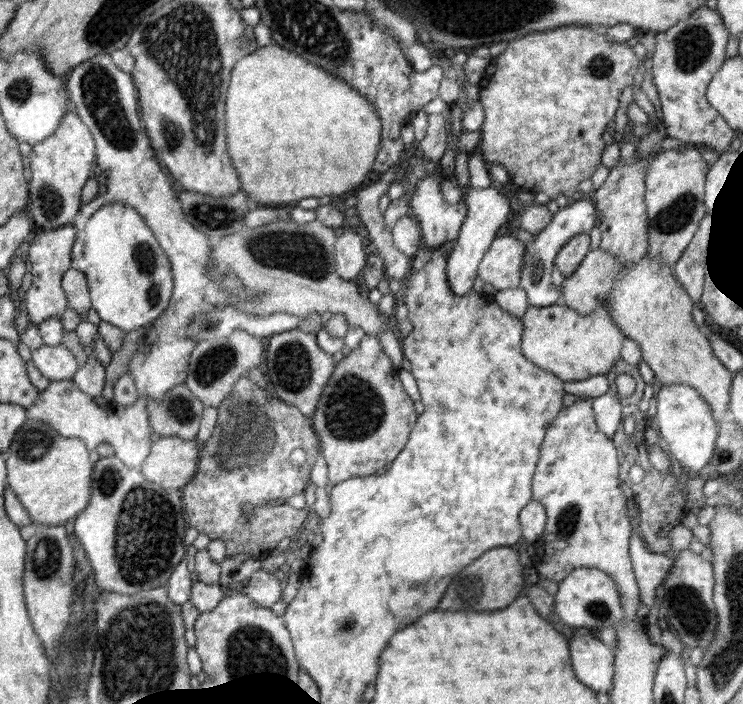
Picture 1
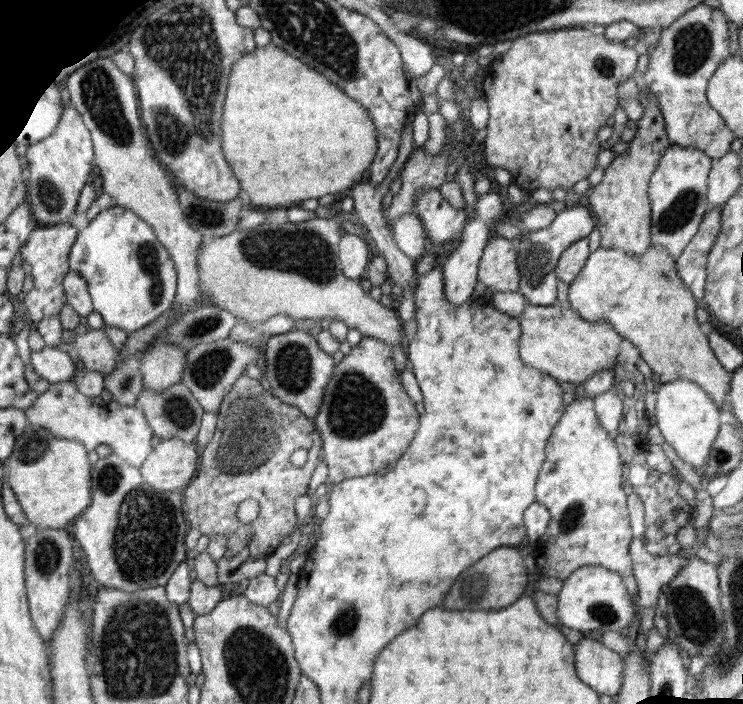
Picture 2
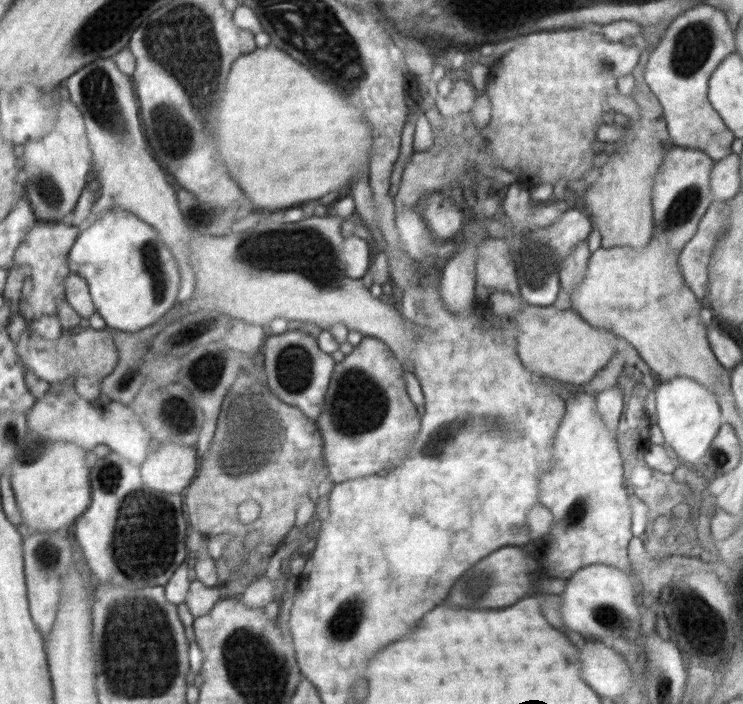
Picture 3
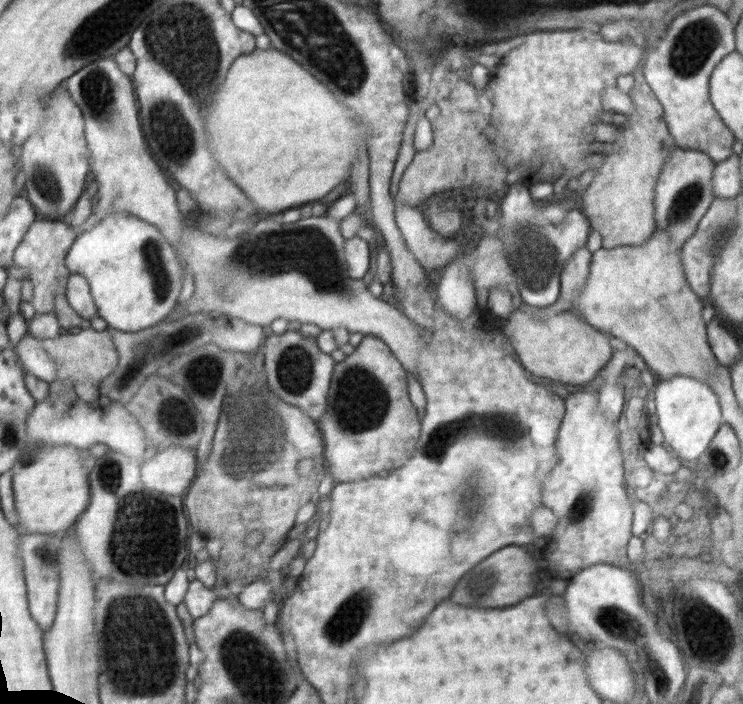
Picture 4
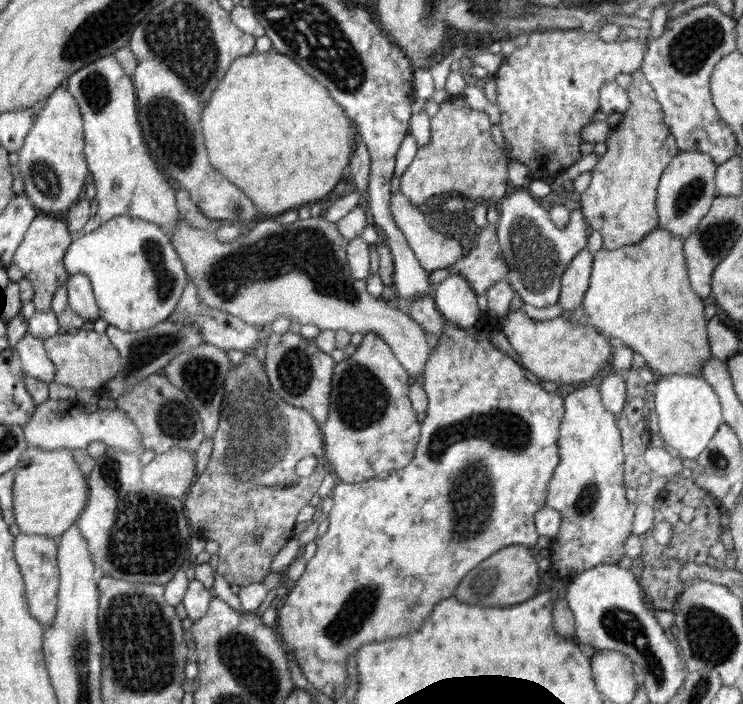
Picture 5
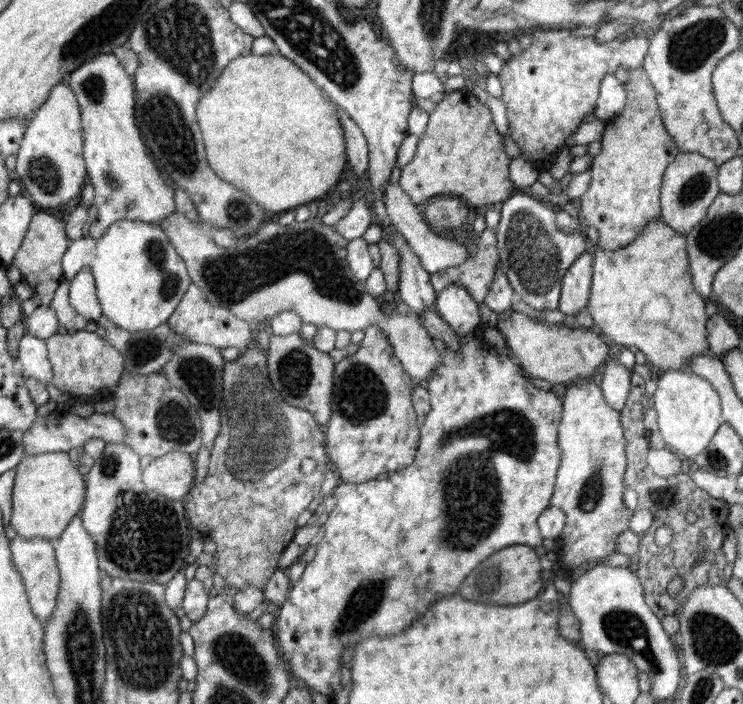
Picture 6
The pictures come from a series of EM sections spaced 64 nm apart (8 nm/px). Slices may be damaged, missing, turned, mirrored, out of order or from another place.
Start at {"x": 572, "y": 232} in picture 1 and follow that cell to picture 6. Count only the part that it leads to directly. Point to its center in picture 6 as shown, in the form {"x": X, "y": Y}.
{"x": 533, "y": 254}

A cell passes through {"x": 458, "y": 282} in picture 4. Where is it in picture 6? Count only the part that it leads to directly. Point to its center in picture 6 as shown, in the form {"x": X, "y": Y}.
{"x": 455, "y": 304}

